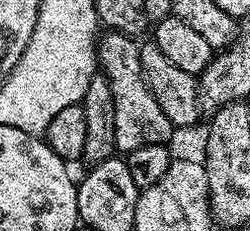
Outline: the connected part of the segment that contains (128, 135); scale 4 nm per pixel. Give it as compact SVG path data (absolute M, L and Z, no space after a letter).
M102 32L97 43L97 63L111 83L111 95L115 98L116 152L128 155L131 151L139 151L139 147L172 142L175 126L163 115L163 107L159 107L155 95L151 95L147 87L138 42L125 33Z

